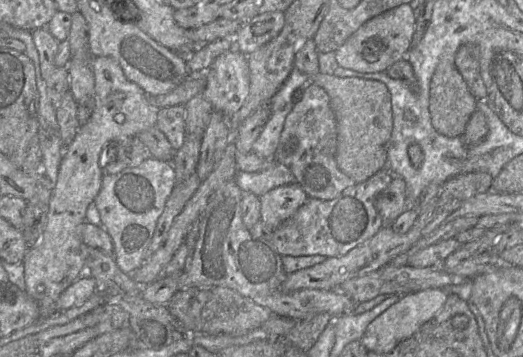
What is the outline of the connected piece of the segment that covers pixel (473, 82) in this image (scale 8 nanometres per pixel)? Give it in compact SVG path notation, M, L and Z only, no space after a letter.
M476 44L461 45L454 57L454 65L462 75L473 95L479 100L487 98L486 88L480 74L480 50Z

